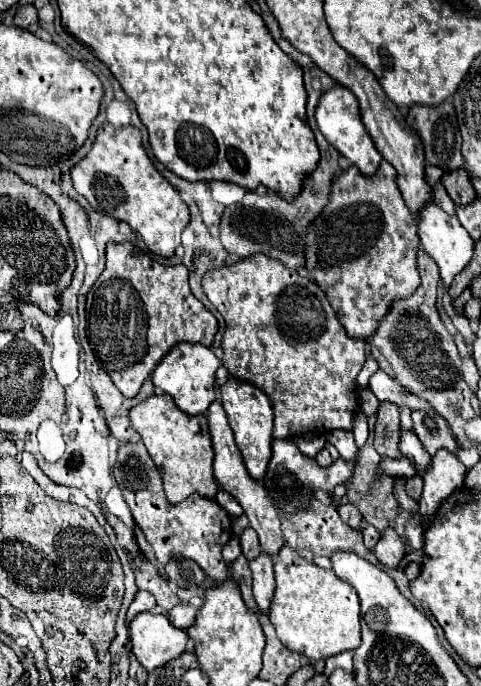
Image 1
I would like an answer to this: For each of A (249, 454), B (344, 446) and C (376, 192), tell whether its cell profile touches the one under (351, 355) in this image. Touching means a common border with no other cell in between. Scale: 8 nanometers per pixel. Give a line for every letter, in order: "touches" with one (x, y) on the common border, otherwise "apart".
A: touches (267, 397)
B: touches (339, 429)
C: touches (337, 314)

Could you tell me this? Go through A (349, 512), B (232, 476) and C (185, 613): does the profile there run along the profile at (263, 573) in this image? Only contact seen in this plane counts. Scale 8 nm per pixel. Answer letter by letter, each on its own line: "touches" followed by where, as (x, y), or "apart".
A: apart
B: touches (267, 555)
C: apart

